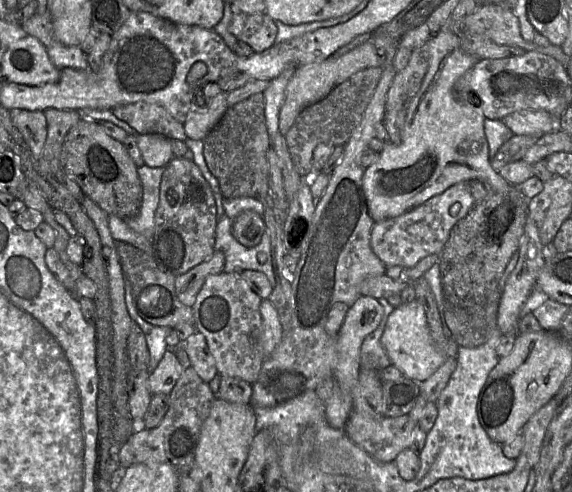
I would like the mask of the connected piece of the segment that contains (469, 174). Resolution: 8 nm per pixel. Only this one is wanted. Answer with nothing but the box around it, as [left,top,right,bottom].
[363,27,519,223]

